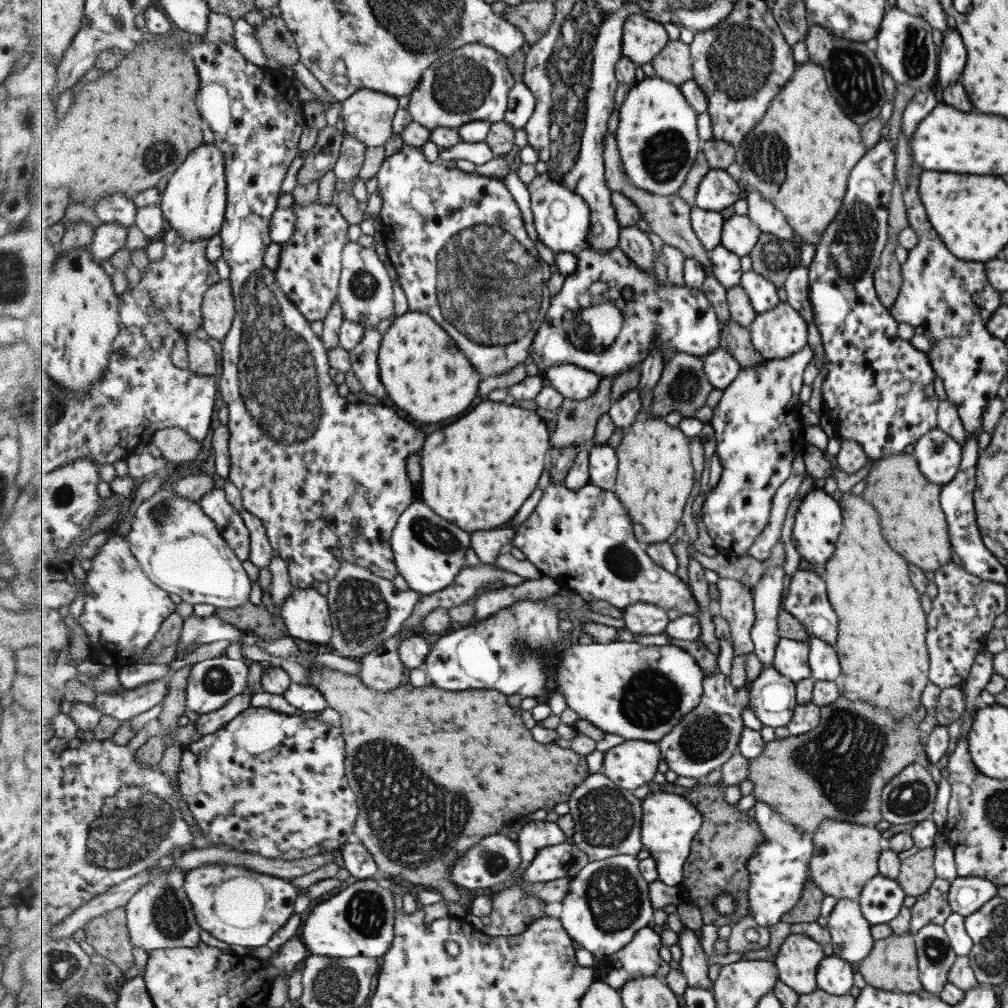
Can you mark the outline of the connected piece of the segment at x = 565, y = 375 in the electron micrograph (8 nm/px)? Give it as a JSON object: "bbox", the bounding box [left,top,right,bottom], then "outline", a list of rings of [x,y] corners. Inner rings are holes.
{"bbox":[544,363,603,401],"outline":[[[569,363],[549,367],[544,376],[566,399],[580,401],[594,397],[603,378],[600,374]]]}

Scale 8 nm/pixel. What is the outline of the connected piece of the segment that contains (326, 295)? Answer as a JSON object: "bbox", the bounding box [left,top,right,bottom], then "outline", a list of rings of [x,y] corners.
{"bbox":[276,200,349,322],"outline":[[[320,200],[301,206],[293,203],[297,211],[297,230],[289,242],[284,242],[281,262],[276,268],[279,285],[291,301],[299,307],[311,322],[325,320],[331,307],[339,300],[339,287],[342,278],[344,249],[349,244],[349,222],[337,205],[321,204]]]}

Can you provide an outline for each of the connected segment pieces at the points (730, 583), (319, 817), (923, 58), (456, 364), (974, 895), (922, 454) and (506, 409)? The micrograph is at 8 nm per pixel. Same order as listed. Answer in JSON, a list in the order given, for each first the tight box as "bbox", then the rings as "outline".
[{"bbox":[715,575,755,654],"outline":[[[718,575],[716,588],[719,599],[715,608],[730,626],[730,636],[735,654],[754,652],[755,643],[751,638],[755,624],[755,594],[745,582]]]},{"bbox":[179,707,361,860],"outline":[[[249,707],[218,732],[184,746],[179,783],[199,828],[218,846],[299,860],[338,850],[355,839],[361,805],[347,776],[346,738],[341,727],[324,724],[318,718]]]},{"bbox":[871,4,938,90],"outline":[[[886,4],[876,36],[871,42],[879,66],[891,76],[896,85],[907,85],[917,90],[926,89],[936,75],[938,48],[932,42],[929,25],[919,17]]]},{"bbox":[379,310,483,424],"outline":[[[410,310],[407,314],[395,316],[384,334],[379,353],[381,380],[387,388],[388,397],[413,420],[419,420],[423,424],[443,422],[447,418],[455,418],[461,412],[465,412],[479,394],[477,390],[483,382],[483,377],[473,370],[467,358],[469,357],[463,356],[463,352],[459,350],[450,333],[447,334],[446,328],[443,328],[434,317],[425,312]]]},{"bbox":[948,877,996,916],"outline":[[[977,877],[959,878],[950,881],[948,905],[953,913],[969,916],[982,904],[996,895],[996,886],[989,880]]]},{"bbox":[910,428,961,486],"outline":[[[935,428],[919,436],[913,445],[913,453],[910,456],[917,462],[919,471],[928,482],[941,486],[955,477],[960,464],[961,447],[946,432]]]},{"bbox":[418,401,552,532],"outline":[[[483,401],[471,414],[459,422],[433,432],[422,449],[422,482],[418,496],[424,504],[431,504],[439,516],[467,532],[497,529],[509,523],[538,490],[545,473],[545,458],[552,453],[551,432],[547,422],[535,410],[525,409],[507,402]]]}]

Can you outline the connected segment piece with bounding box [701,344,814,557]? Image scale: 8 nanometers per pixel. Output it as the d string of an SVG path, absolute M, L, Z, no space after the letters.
M807 344L801 351L789 358L766 359L763 364L759 364L759 366L755 368L744 367L743 370L741 370L741 374L735 378L735 382L733 382L727 390L723 391L719 403L713 409L713 416L710 422L714 425L718 443L716 453L722 464L723 472L717 486L706 496L703 502L701 520L704 522L706 532L710 535L718 551L728 557L749 556L750 548L754 546L759 535L761 535L770 524L775 495L778 494L779 488L794 475L794 461L801 456L802 447L804 446L803 429L805 425L803 424L803 403L799 403L799 396L803 396L803 384L805 383L803 380L803 371L806 370L806 366L813 361L813 358L814 350L809 348Z

